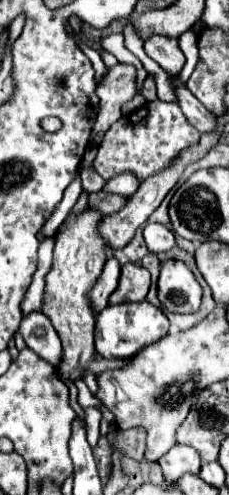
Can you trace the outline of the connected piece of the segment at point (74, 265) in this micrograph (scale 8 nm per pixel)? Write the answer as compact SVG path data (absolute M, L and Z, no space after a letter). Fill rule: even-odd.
M85 209L83 213L71 213L55 233L55 249L53 249L53 267L45 277L45 293L43 293L43 313L51 319L61 343L63 343L63 361L59 365L59 375L63 379L79 379L95 357L93 347L93 329L95 317L91 305L87 301L89 289L95 285L101 269L107 261L109 247L99 231L99 221L103 213L95 209Z

